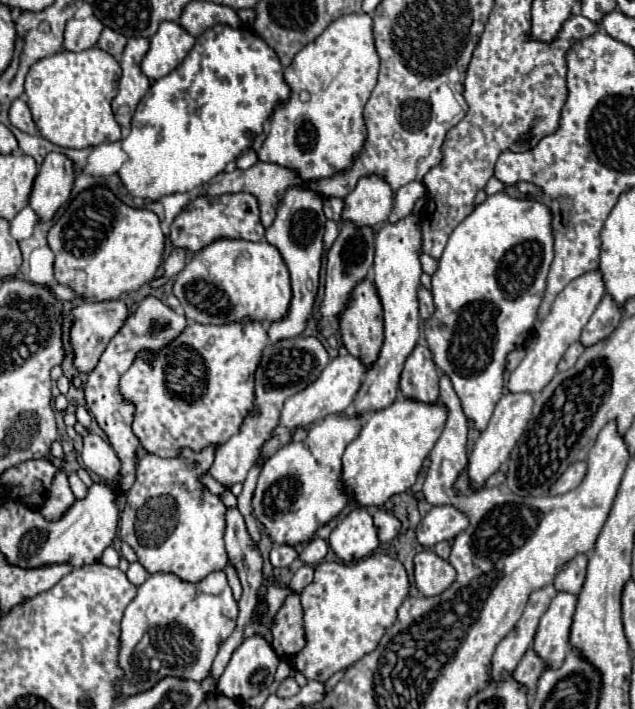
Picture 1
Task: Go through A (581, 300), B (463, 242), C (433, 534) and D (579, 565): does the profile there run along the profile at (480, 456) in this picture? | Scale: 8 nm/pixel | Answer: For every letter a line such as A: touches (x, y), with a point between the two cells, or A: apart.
A: touches (520, 391)
B: touches (492, 413)
C: apart
D: apart

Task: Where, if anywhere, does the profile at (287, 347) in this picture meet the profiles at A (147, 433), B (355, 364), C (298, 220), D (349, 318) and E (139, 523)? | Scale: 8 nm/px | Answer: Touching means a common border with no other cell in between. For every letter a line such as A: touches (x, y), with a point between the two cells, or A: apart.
A: touches (253, 395)
B: touches (285, 402)
C: touches (285, 338)
D: apart
E: touches (214, 458)

